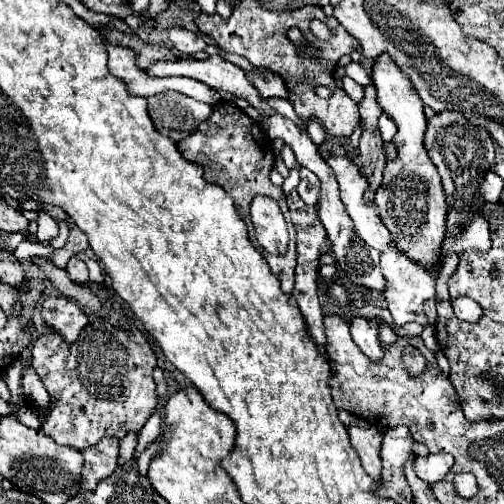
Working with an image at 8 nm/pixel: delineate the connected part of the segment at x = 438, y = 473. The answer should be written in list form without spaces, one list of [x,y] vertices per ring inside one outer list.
[[[428,454],[424,458],[416,458],[414,470],[418,478],[422,478],[428,484],[434,484],[450,472],[452,464],[454,464],[454,458],[450,458],[450,454]]]

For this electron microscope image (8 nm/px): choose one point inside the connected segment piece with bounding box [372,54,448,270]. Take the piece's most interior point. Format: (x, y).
(412, 202)

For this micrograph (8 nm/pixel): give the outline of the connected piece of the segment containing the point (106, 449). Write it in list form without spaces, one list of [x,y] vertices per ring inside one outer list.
[[[102,438],[102,442],[82,450],[82,482],[80,490],[94,492],[98,482],[108,478],[116,470],[118,462],[118,438]]]

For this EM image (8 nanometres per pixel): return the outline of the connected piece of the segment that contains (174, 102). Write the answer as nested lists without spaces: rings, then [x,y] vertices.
[[[172,92],[162,96],[150,96],[148,112],[156,130],[178,142],[210,116],[210,106]]]

